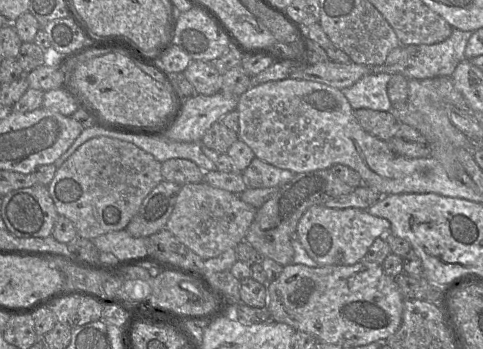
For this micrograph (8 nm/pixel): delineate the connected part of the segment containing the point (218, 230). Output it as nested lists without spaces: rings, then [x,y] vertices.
[[[203,181],[200,183],[189,183],[181,187],[165,228],[202,260],[207,260],[219,256],[228,249],[235,248],[240,242],[245,240],[257,210],[242,201],[237,194],[212,187]]]

